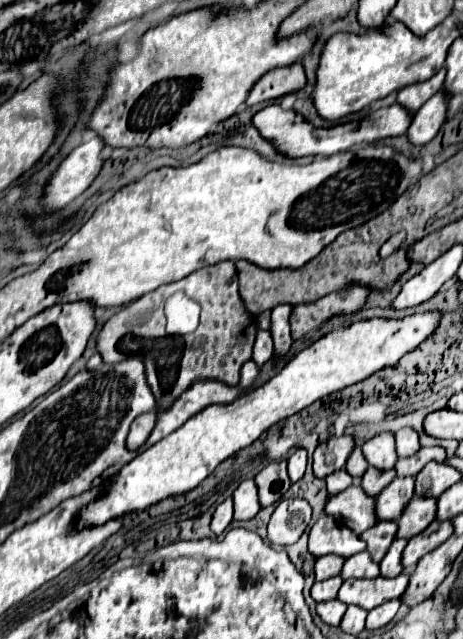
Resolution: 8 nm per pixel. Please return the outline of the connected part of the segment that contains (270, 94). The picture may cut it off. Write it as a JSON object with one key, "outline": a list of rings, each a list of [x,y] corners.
{"outline":[[[301,63],[271,69],[253,85],[245,103],[249,107],[253,107],[253,105],[263,103],[263,101],[273,101],[277,97],[283,97],[287,93],[303,89],[305,83],[307,83],[307,79],[305,79],[305,71],[303,71]]]}

